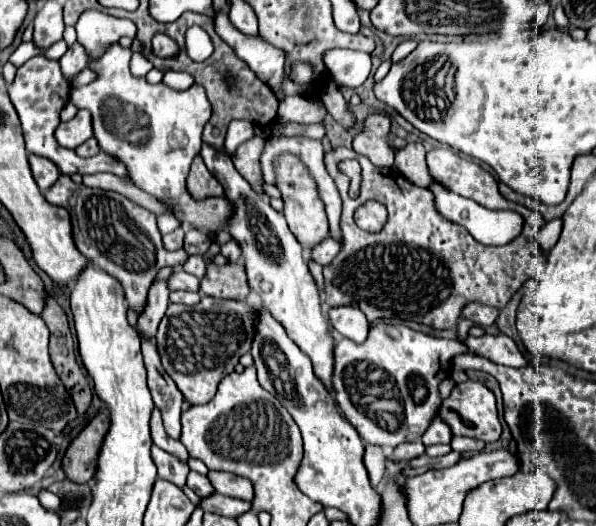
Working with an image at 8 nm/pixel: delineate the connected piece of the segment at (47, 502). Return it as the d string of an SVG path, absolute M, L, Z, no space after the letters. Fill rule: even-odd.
M43 488L43 490L39 490L37 498L39 498L39 502L41 502L45 508L51 508L51 510L59 508L59 504L61 504L59 496L55 496L53 492L49 492L49 490L45 490L45 488Z

